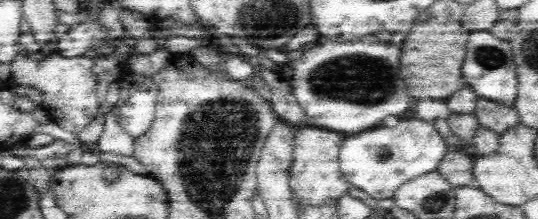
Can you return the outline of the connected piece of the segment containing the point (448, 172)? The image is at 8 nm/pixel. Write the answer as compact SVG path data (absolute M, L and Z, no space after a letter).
M447 149L436 171L453 189L456 186L472 186L473 162L474 157L469 151Z

